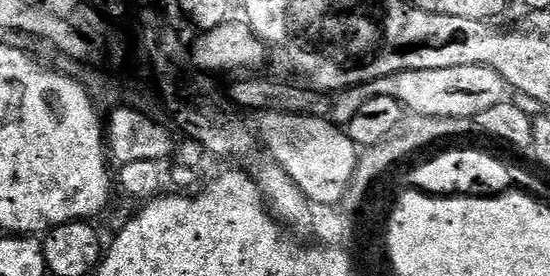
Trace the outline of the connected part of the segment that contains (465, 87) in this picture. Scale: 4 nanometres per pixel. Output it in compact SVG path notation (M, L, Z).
M487 66L468 68L436 68L432 70L409 70L392 72L392 76L380 76L376 80L361 82L333 95L329 121L339 128L349 127L350 122L376 96L388 96L399 102L411 115L419 118L472 118L482 112L505 103L508 98L508 85L504 76Z

